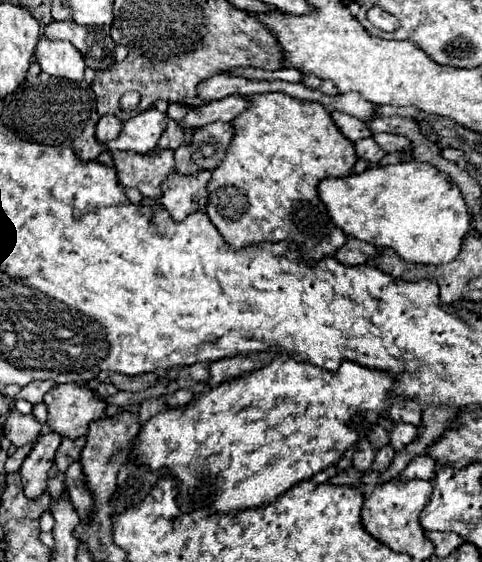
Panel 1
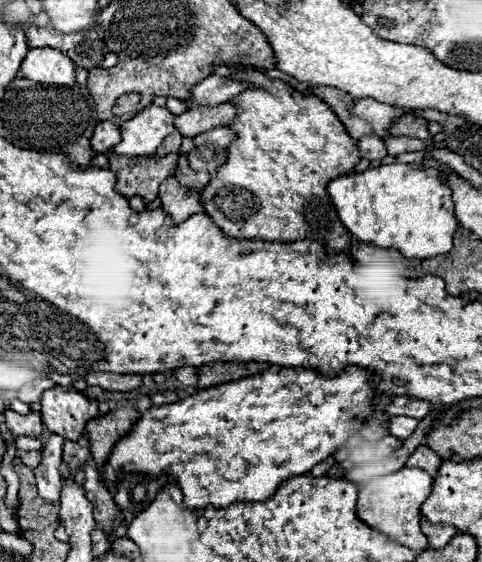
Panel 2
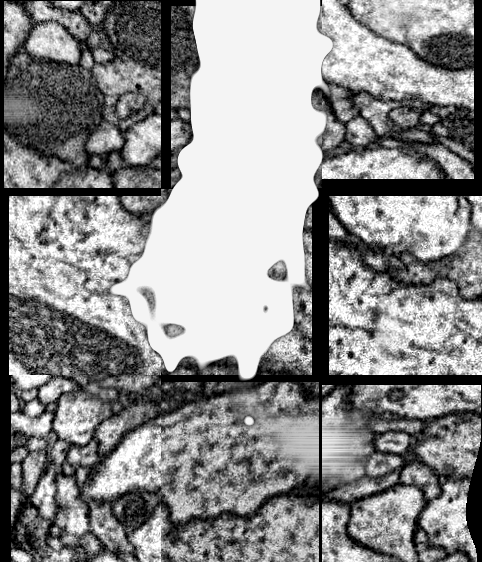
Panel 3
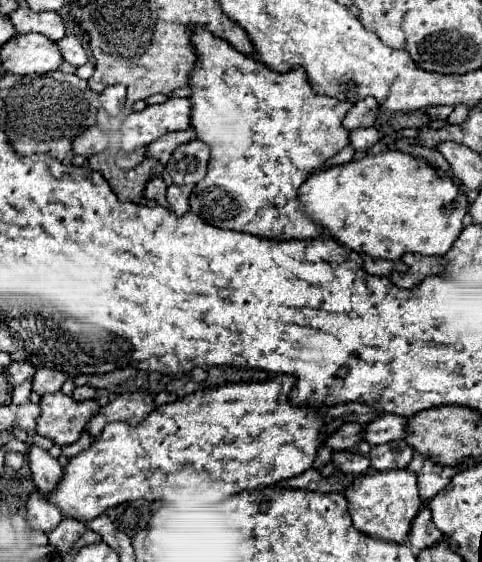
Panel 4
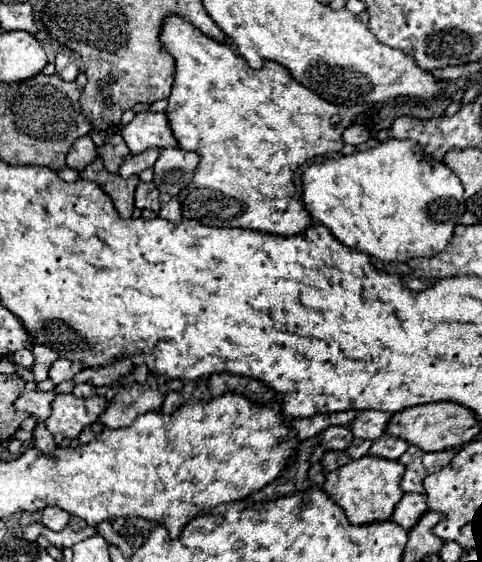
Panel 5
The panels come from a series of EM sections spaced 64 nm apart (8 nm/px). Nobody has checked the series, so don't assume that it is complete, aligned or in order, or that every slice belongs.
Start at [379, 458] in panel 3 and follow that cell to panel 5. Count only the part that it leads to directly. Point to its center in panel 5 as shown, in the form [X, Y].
[385, 447]

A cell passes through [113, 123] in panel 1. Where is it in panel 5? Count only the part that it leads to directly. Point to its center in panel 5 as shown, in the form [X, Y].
[85, 150]

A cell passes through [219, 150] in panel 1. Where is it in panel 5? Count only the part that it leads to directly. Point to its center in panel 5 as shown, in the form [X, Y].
[174, 173]

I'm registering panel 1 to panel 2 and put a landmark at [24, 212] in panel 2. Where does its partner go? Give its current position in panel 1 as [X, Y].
[20, 211]

